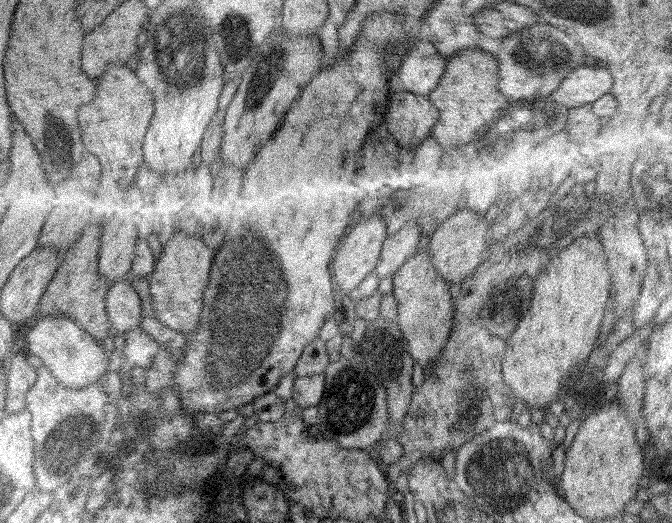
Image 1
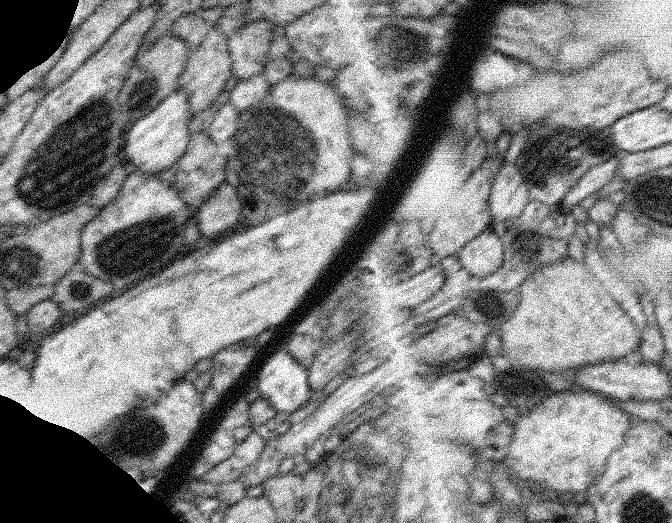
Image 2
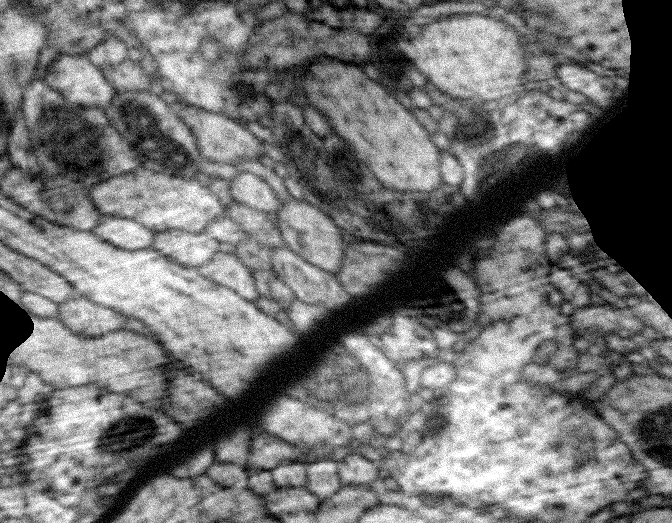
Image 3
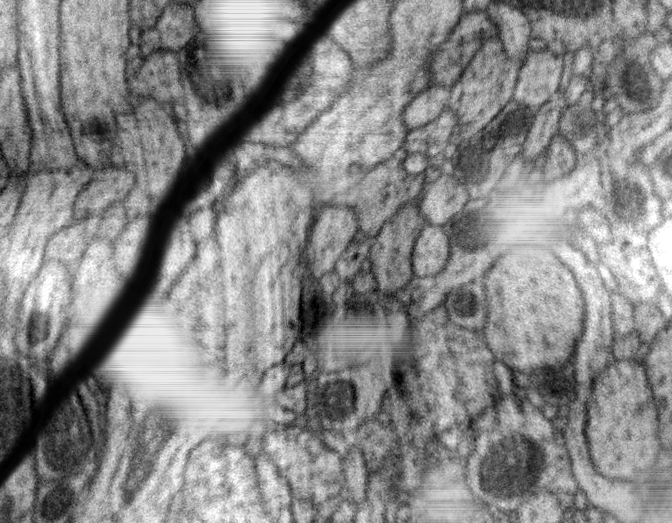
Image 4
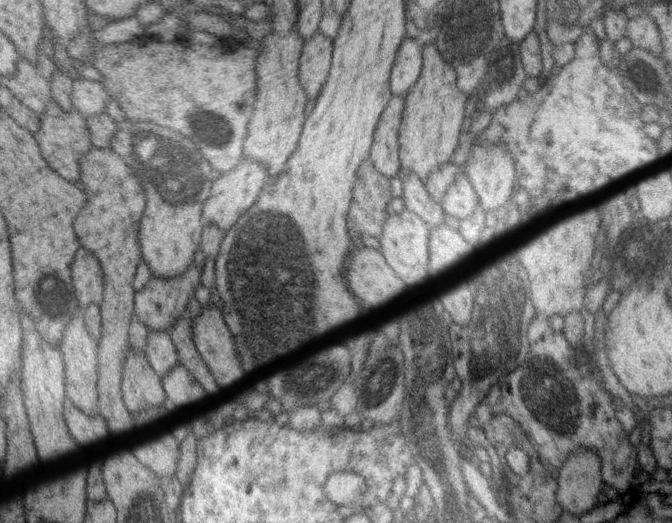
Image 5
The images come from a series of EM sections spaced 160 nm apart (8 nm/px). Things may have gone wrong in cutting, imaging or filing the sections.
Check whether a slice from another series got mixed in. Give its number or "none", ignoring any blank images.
none

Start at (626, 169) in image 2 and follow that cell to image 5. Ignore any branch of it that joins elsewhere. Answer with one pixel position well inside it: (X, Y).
(490, 169)

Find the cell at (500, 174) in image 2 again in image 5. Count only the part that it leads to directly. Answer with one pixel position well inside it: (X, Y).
(460, 201)

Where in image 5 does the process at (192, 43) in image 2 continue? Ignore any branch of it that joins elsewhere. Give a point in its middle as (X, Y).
(80, 348)

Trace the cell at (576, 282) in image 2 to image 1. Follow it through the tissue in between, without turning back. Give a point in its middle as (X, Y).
(570, 297)

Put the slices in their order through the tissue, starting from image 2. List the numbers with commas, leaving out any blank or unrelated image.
2, 4, 1, 3, 5

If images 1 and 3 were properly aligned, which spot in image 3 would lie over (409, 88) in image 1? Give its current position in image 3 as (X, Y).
(150, 250)

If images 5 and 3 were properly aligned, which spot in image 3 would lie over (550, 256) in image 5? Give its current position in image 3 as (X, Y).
(395, 143)

